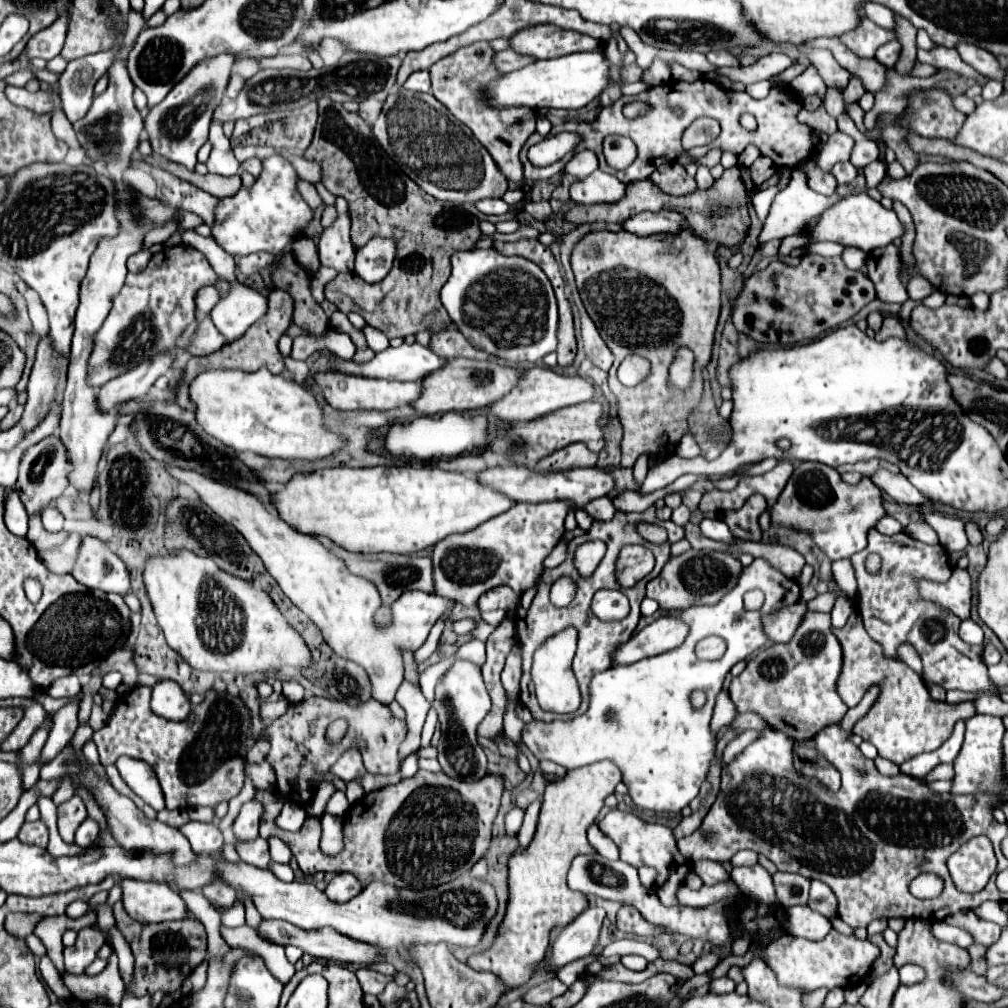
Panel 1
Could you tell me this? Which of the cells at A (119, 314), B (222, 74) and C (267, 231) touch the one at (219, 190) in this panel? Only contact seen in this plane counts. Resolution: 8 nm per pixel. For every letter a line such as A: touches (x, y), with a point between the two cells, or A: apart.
A: apart
B: touches (179, 164)
C: touches (230, 195)

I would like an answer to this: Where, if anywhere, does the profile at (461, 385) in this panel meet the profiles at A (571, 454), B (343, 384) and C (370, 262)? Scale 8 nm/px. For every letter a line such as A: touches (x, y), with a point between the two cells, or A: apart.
A: apart
B: touches (420, 395)
C: apart

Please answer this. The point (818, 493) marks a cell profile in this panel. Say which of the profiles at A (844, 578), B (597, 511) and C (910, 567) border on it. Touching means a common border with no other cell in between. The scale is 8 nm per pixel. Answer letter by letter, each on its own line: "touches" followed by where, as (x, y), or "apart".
A: touches (840, 559)
B: apart
C: touches (866, 544)

